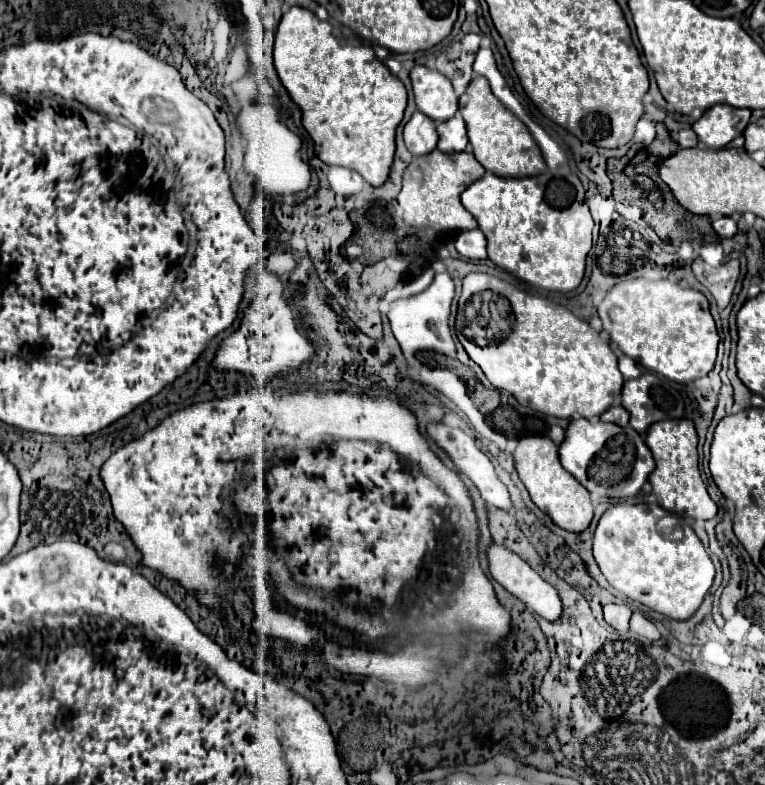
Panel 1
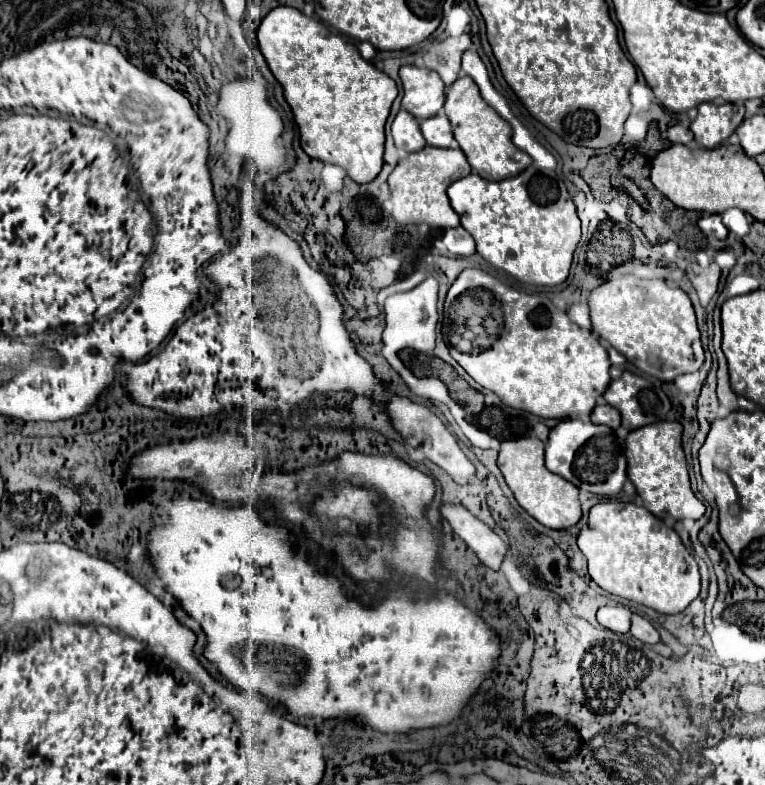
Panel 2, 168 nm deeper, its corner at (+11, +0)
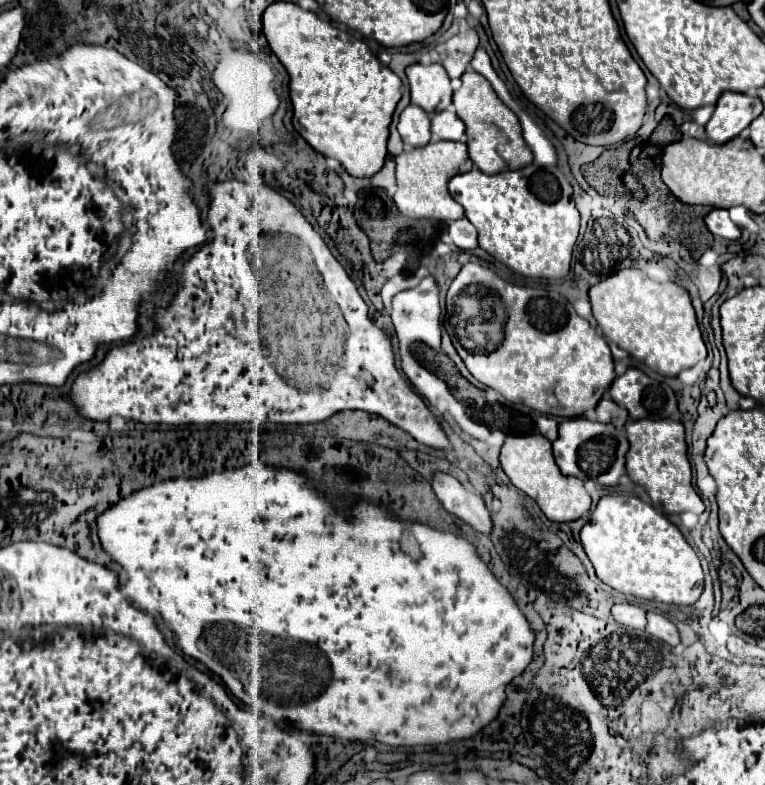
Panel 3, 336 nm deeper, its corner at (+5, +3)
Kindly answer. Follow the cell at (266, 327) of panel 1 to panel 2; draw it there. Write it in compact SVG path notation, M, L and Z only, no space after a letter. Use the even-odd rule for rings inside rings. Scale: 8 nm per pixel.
M245 189L237 243L203 268L201 282L207 289L209 302L215 303L185 319L163 351L147 361L123 365L125 393L141 407L161 409L169 415L185 419L215 415L225 407L243 407L247 411L271 409L291 415L311 391L347 391L353 395L363 395L373 399L373 403L387 413L393 429L397 429L411 447L421 449L429 461L443 467L459 485L467 483L469 475L475 473L475 467L463 455L455 437L425 405L391 393L387 385L373 373L371 363L359 355L345 329L343 305L339 303L331 277L309 267L299 243L285 235L277 225L265 221L255 209L251 195L251 189ZM209 281L217 285L216 295L211 295ZM219 303L227 303L227 311L219 311Z

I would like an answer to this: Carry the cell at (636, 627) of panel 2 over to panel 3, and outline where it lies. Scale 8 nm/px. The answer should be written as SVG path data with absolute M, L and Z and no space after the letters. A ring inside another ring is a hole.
M649 612L649 614L647 614L647 628L645 628L645 630L647 630L649 634L653 634L655 638L671 644L671 646L679 646L679 644L681 644L681 642L679 642L679 632L677 632L677 628L675 628L665 616L661 616L661 614Z

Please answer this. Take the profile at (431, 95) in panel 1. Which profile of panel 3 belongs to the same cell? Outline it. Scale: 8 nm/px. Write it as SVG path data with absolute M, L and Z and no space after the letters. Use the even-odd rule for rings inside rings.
M411 64L405 72L411 86L411 102L415 106L423 108L427 114L435 114L451 106L453 90L441 64Z

